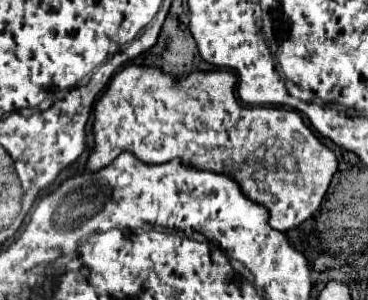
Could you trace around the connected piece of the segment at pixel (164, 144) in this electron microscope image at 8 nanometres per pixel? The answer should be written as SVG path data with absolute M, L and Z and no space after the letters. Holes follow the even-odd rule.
M128 65L120 73L116 73L110 83L118 83L118 87L108 87L94 107L94 125L92 125L94 147L84 165L84 173L100 171L102 167L110 165L124 151L134 153L140 161L148 165L180 159L188 167L234 177L242 193L250 201L268 209L268 223L272 229L280 233L286 233L288 229L298 227L308 217L312 217L312 213L320 207L328 191L328 185L338 169L338 159L334 151L328 149L304 125L298 111L284 109L284 107L258 107L258 105L242 103L234 91L236 87L234 73L222 71L222 69L220 71L195 71L184 79L178 79L170 73L164 73L160 67ZM278 147L286 149L286 151L278 151L280 155L284 155L280 161L276 161L274 157L276 153L274 149ZM256 161L260 163L258 167L254 167Z

